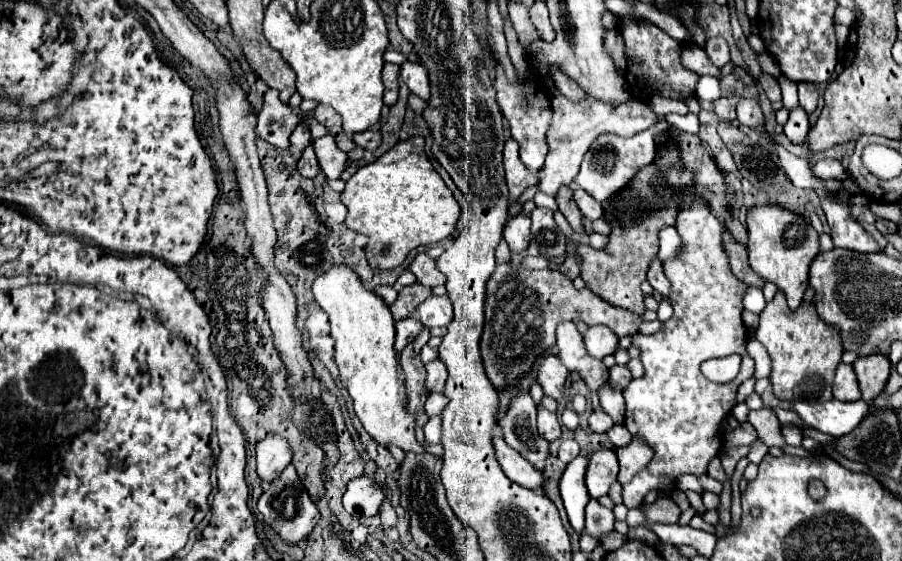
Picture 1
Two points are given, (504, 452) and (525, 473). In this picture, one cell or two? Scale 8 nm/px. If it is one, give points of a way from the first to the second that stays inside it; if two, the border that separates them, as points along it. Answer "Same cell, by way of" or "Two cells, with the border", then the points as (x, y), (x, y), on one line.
Same cell, by way of (511, 464)

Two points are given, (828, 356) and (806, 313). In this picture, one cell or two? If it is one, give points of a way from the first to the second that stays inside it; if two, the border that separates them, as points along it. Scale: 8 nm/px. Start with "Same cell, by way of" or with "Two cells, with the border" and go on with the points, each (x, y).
Same cell, by way of (825, 364), (810, 327)

